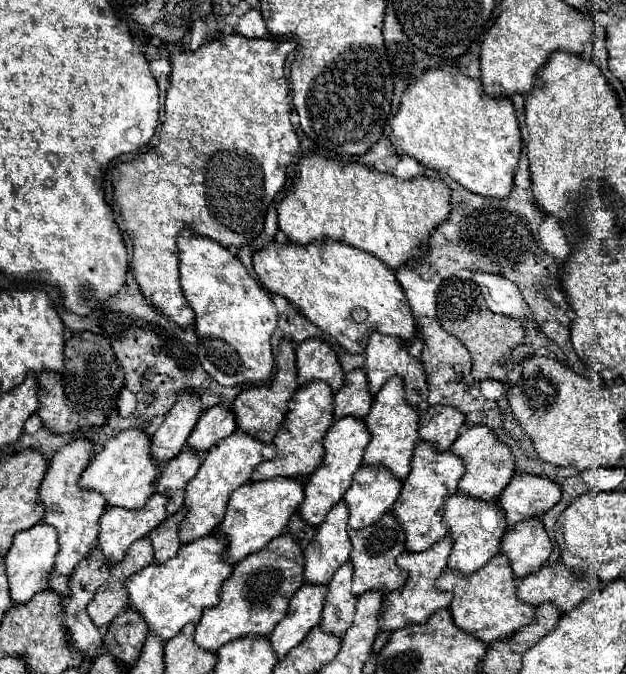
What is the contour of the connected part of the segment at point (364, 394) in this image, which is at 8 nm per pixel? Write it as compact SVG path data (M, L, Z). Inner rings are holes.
M355 370L345 374L345 384L335 396L335 420L353 416L353 418L367 418L371 408L373 396L367 390L367 378L363 370Z

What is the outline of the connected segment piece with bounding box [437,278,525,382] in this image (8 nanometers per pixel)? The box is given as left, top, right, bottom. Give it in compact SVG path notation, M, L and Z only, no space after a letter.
M449 278L441 284L437 292L437 318L447 334L453 334L471 354L471 376L477 382L483 380L497 380L497 382L509 382L509 370L515 368L515 362L511 360L511 350L519 344L523 344L523 328L519 328L519 320L507 320L507 316L493 314L483 294L479 292L479 286L471 280L461 278Z

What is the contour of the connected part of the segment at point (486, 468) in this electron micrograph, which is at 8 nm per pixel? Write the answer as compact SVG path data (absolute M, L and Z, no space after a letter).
M471 426L465 428L459 438L453 442L451 452L455 456L459 456L465 464L465 474L459 480L459 494L477 498L477 500L497 500L499 494L503 492L503 488L509 484L509 480L513 478L513 470L515 470L515 460L511 450L501 444L495 434L487 428L487 426Z

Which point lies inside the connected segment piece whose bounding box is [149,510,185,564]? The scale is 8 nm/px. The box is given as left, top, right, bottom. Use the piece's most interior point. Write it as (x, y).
(165, 541)

